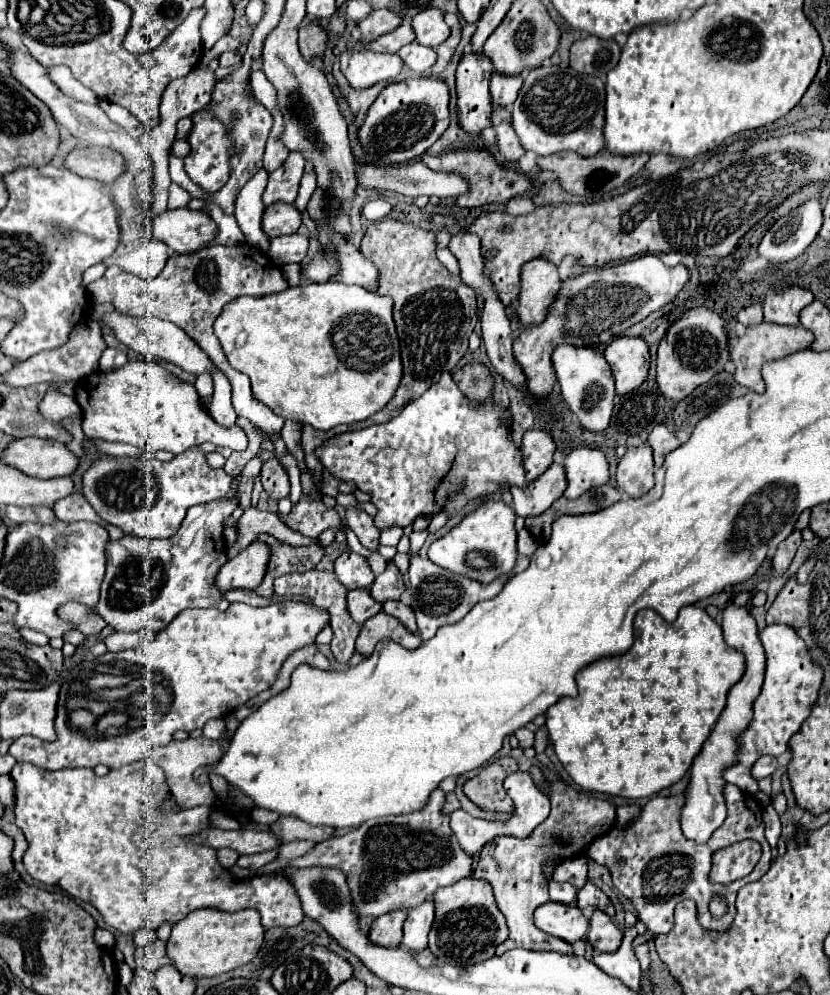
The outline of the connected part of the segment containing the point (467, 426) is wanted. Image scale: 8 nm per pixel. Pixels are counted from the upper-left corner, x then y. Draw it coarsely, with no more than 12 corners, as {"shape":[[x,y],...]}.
{"shape":[[447,371],[315,457],[377,529],[527,485],[509,409]]}

